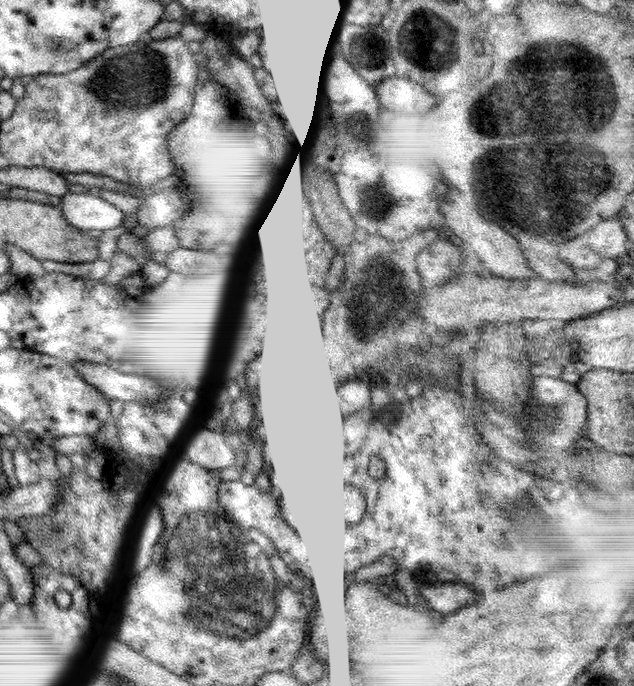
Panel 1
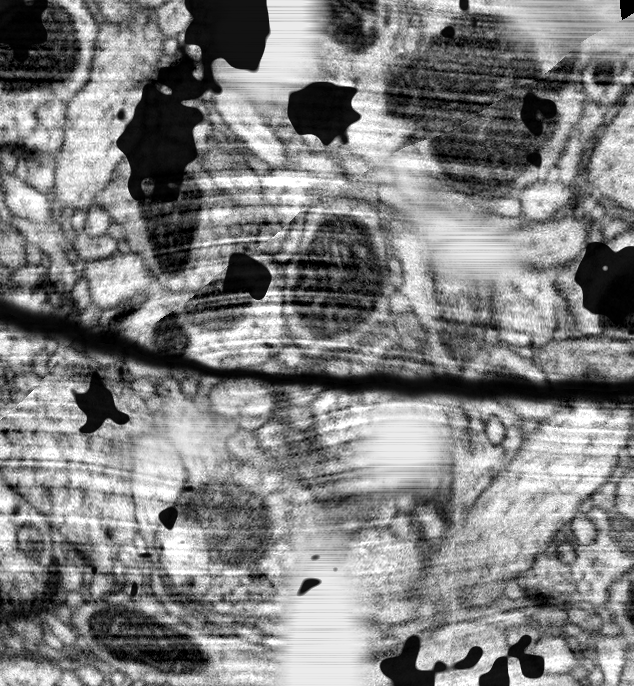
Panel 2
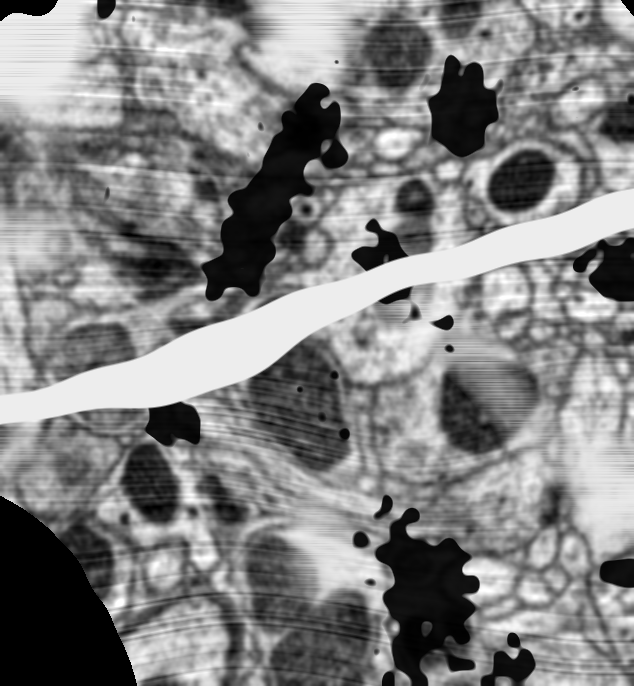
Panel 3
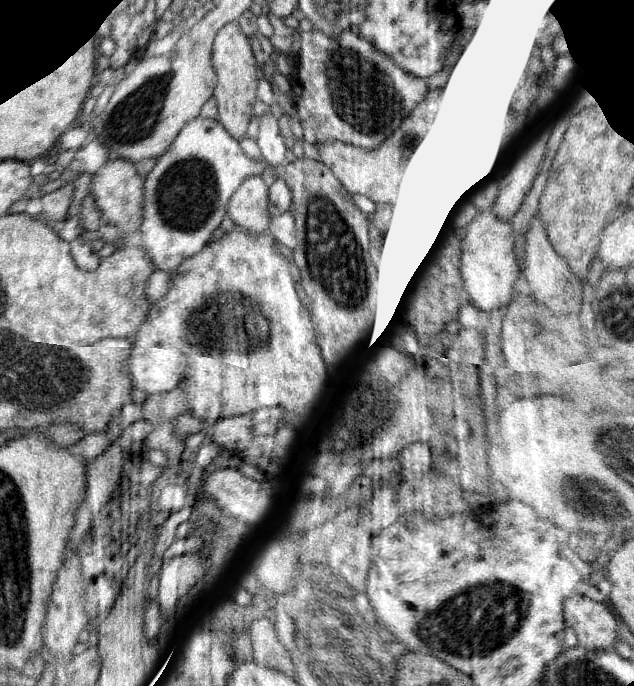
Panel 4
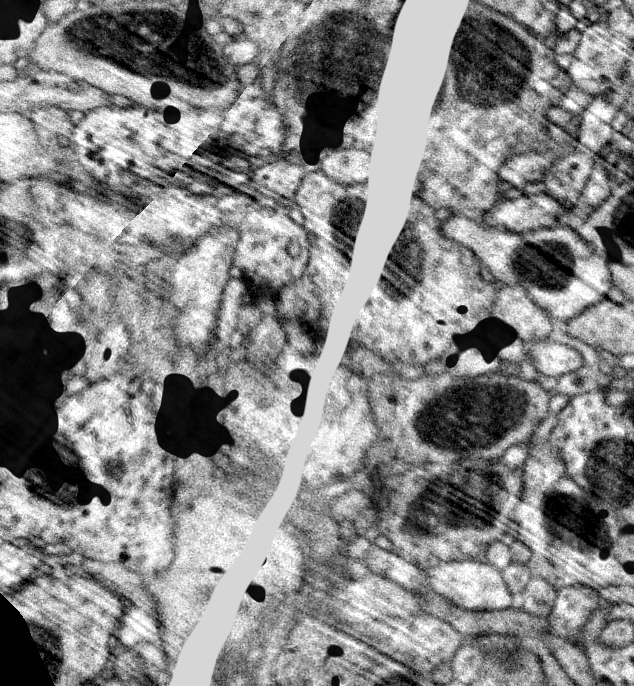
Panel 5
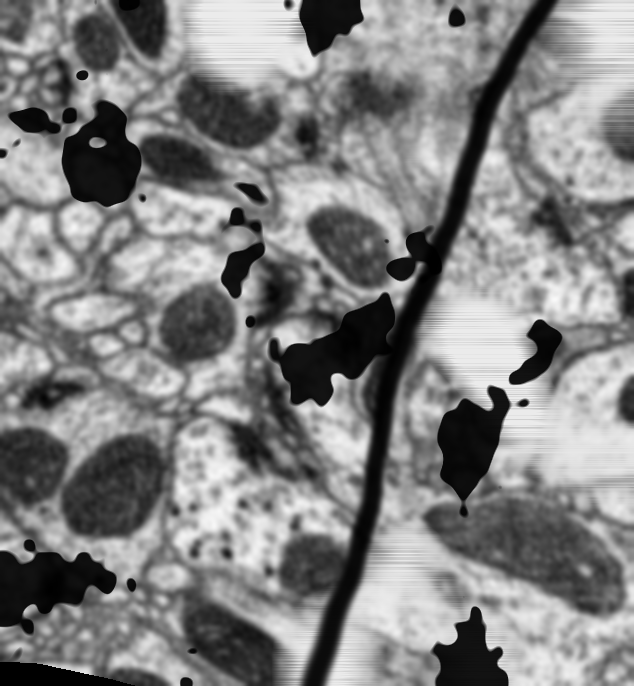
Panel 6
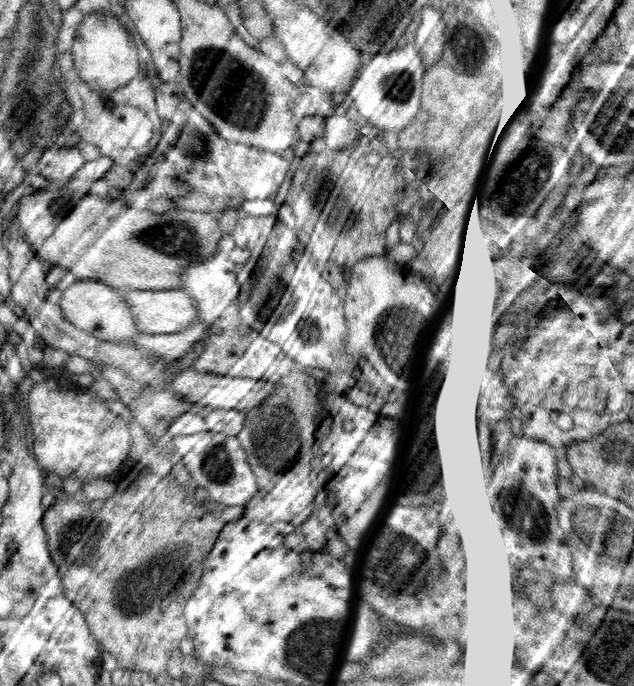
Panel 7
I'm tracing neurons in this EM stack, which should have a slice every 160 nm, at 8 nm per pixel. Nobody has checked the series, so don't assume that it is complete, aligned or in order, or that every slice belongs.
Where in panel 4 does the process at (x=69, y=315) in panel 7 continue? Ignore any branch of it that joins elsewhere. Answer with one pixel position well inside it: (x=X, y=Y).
(x=197, y=172)

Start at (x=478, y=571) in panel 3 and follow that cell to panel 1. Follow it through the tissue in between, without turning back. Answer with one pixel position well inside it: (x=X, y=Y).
(x=404, y=98)

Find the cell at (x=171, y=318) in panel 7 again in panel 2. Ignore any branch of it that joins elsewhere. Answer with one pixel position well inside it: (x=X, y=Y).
(x=121, y=278)

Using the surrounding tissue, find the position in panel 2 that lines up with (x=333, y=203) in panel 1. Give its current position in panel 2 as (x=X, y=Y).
(x=254, y=200)

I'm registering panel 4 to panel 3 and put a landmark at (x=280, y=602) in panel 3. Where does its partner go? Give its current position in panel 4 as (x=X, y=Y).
(x=605, y=499)

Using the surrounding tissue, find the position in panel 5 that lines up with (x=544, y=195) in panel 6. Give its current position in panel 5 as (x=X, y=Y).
(x=83, y=556)

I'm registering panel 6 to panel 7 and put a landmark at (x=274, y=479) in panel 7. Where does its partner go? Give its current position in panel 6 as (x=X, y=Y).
(x=211, y=373)

